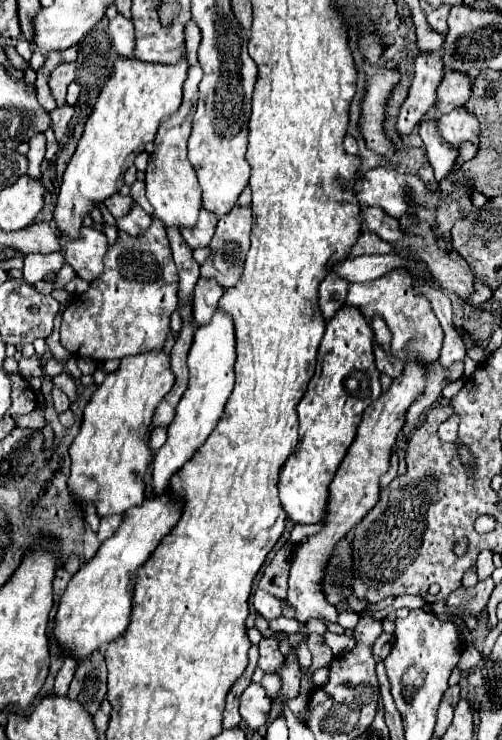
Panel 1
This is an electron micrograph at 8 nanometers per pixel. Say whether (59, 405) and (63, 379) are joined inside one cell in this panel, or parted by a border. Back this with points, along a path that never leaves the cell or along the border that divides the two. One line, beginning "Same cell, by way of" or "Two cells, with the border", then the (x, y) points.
Two cells, with the border (55, 386), (58, 387), (58, 389), (61, 389), (68, 396), (68, 399), (71, 402)

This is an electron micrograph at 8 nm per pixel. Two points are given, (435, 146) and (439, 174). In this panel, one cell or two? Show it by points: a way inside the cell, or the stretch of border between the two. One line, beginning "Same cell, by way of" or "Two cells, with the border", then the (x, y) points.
Same cell, by way of (441, 160)

